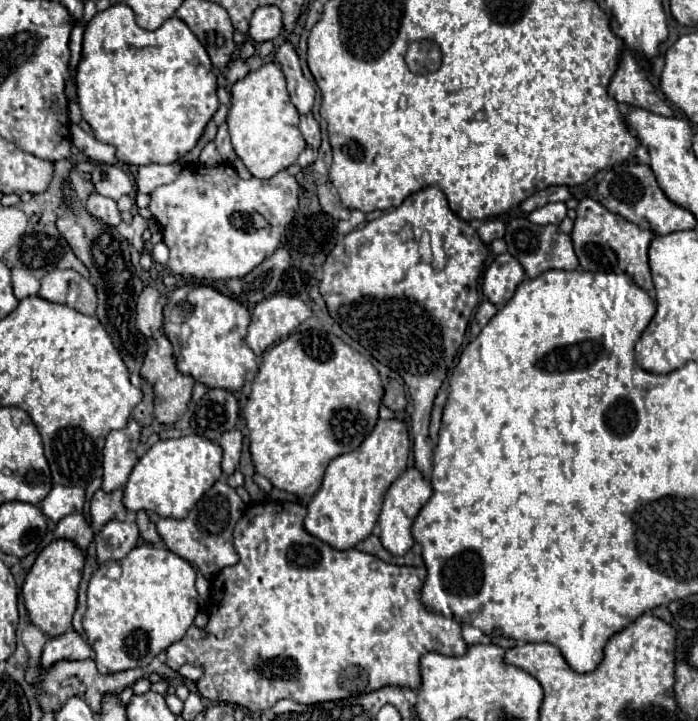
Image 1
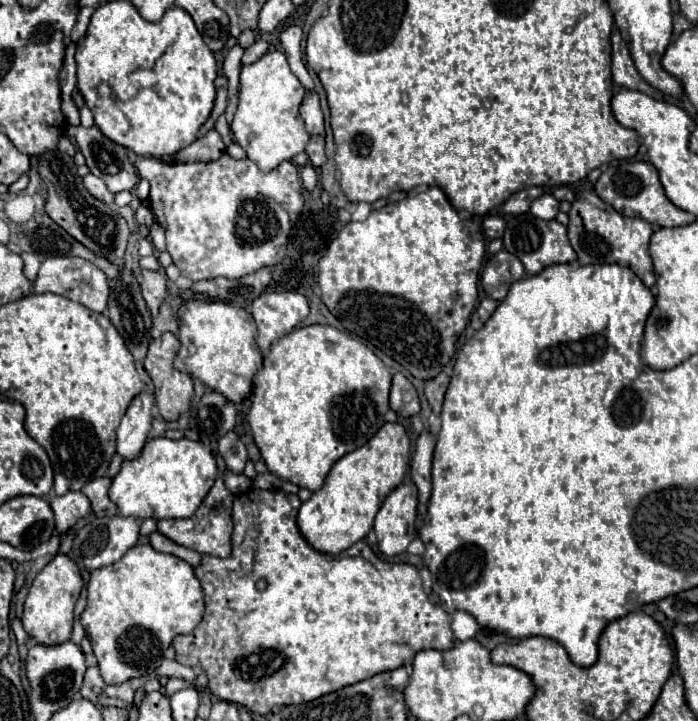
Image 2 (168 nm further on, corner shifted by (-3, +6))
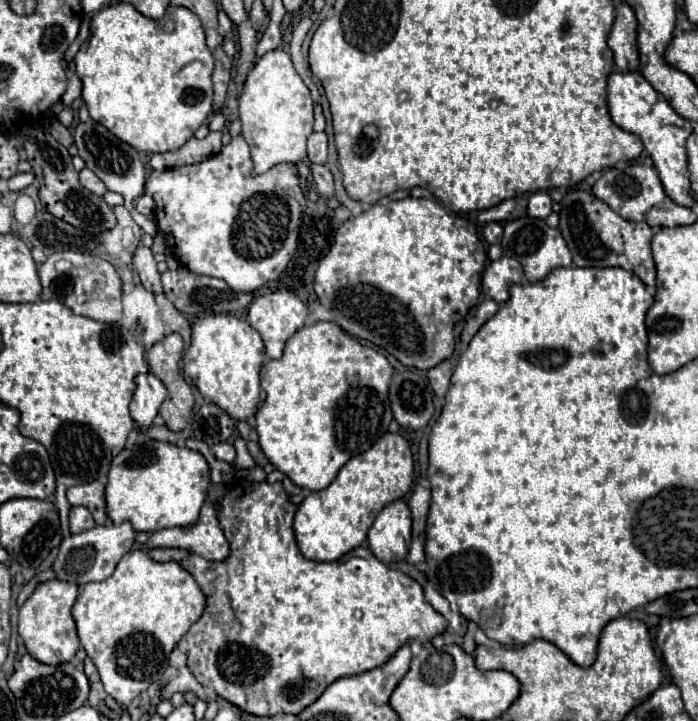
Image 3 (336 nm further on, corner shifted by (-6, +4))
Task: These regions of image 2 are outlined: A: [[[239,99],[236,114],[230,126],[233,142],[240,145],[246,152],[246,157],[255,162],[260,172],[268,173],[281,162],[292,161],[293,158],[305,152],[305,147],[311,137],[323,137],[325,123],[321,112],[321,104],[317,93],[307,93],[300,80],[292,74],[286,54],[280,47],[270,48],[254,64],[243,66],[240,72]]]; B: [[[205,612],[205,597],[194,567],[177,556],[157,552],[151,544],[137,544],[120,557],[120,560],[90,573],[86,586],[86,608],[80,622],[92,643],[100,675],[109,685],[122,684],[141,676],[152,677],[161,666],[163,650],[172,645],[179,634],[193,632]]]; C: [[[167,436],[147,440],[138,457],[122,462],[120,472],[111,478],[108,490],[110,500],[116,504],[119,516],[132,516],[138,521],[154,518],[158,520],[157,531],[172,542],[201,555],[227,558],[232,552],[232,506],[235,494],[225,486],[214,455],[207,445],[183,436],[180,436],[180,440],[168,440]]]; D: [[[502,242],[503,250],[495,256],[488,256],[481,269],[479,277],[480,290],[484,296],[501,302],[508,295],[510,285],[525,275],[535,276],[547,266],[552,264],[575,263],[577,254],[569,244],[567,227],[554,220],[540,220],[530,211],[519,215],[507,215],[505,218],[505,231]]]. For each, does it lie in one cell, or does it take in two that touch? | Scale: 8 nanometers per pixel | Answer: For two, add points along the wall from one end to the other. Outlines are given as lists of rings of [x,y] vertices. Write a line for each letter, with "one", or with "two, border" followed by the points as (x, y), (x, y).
A: two, border (306, 92), (299, 113), (305, 130), (310, 137)
B: one
C: two, border (218, 474), (199, 506), (189, 517), (162, 518), (158, 520)
D: two, border (504, 249), (510, 251), (518, 258), (525, 274)

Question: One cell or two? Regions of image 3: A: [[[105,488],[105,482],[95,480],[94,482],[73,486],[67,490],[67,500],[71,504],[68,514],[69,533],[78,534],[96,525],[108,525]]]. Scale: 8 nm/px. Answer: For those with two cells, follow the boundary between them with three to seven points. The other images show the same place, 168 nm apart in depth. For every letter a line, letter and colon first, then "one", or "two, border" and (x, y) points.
A: two, border (71, 506), (83, 505), (90, 512), (96, 524)

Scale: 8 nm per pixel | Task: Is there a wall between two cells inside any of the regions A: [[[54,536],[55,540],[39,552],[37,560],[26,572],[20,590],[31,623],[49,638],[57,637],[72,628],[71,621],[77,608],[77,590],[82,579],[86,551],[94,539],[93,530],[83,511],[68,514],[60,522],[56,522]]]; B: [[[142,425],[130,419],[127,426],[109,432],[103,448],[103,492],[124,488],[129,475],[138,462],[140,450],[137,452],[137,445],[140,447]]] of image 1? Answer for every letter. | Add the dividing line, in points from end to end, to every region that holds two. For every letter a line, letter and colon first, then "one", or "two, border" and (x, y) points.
A: two, border (55, 539), (71, 539), (85, 553)
B: one

